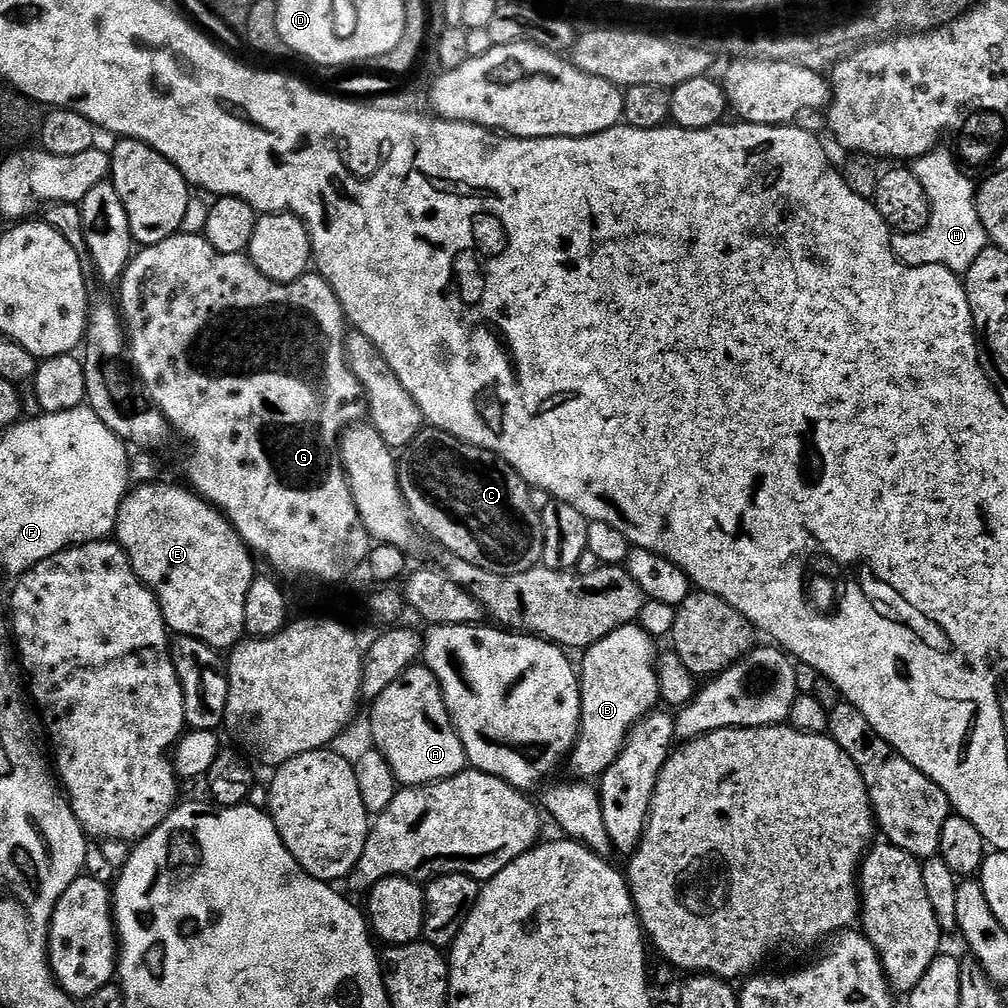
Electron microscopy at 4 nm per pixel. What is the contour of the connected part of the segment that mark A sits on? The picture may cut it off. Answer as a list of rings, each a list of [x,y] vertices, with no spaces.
[[[412,666],[401,674],[400,680],[388,684],[384,693],[376,700],[372,708],[372,740],[374,748],[384,756],[385,762],[401,785],[427,785],[437,781],[450,780],[463,772],[460,764],[466,760],[464,744],[456,732],[449,732],[452,720],[448,717],[448,707],[444,705],[444,695],[440,692],[440,683],[426,666]]]

